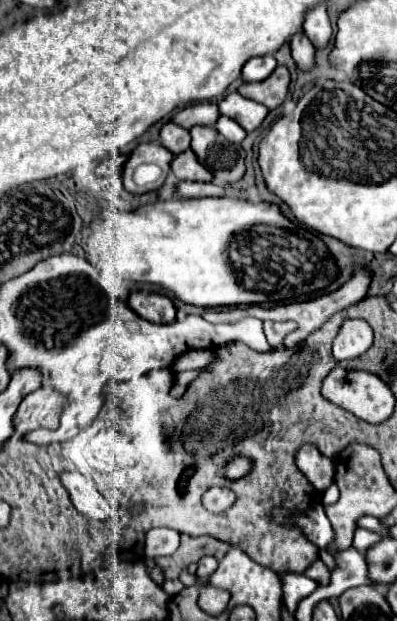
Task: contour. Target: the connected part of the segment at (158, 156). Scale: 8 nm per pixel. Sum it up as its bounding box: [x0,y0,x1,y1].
[123,143,173,195]

